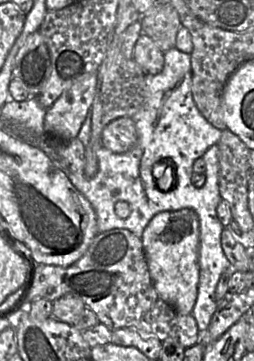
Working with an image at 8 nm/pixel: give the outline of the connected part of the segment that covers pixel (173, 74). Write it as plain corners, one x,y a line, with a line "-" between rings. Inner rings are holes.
171,48
164,53
164,67
156,75
145,75
144,102
142,107
131,118
134,121
137,143
129,151
116,154
101,146
97,152
98,171
93,178
86,178
83,174
73,174
68,169
61,167
73,186
82,193
92,205
97,218
97,233
106,232
112,229
127,229
136,237
142,237
143,231
150,220
158,213
164,211
176,211
182,209
193,210
199,219
199,282
197,299
192,310
198,330
204,331
208,328
211,318
215,313
218,302
215,300
215,289
222,273
231,267
221,246
221,233
224,229
217,216
217,206
221,201
219,193
219,160
218,166
213,166
211,160
205,165
205,184
201,188
195,188
191,183
193,174
193,163
201,158
212,145
217,145
221,133
219,129
210,124
199,112
192,97
192,72
191,56
177,48
-
159,165
165,165
173,170
174,185
169,190
162,190
157,185
153,175
153,169
-
119,201
125,201
130,205
131,212
127,218
120,218
115,213
115,205

